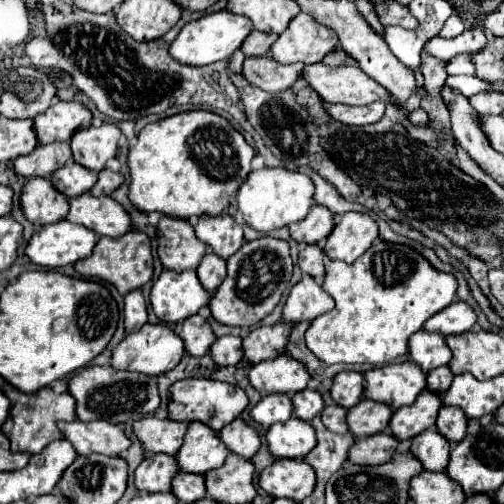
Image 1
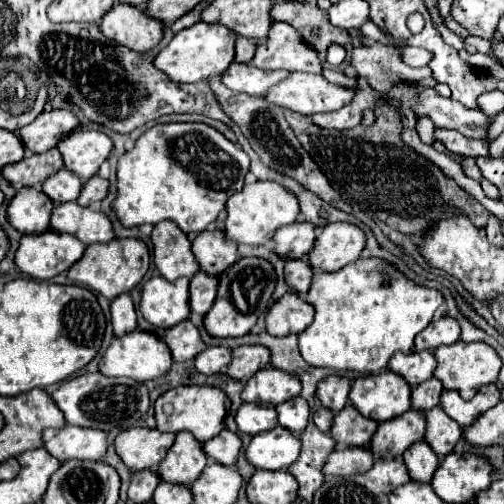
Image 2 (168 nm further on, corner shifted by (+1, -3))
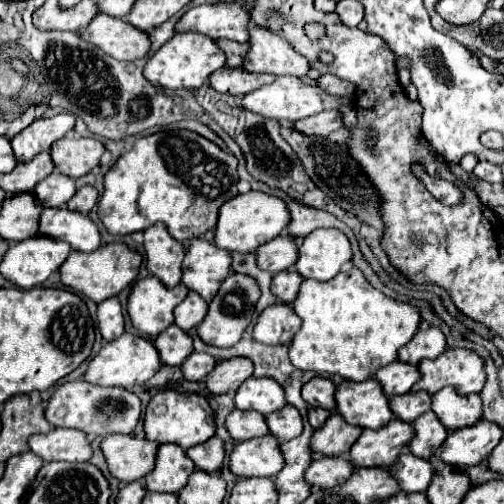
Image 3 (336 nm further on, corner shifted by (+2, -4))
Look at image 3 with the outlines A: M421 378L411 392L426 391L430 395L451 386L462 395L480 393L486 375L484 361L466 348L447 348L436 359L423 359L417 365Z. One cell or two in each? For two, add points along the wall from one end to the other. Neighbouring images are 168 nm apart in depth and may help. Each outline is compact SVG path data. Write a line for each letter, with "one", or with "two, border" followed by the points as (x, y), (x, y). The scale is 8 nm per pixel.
A: one

